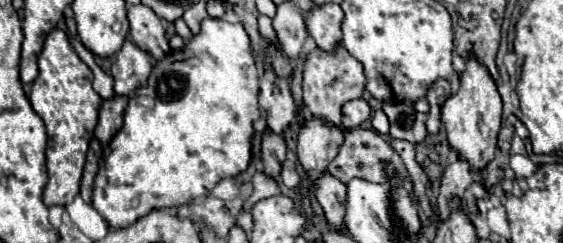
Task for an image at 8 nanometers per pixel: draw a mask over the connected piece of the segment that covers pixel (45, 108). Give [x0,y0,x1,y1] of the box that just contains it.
[30,29,102,207]

